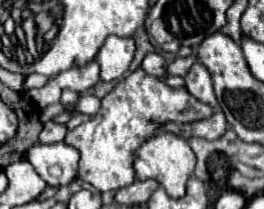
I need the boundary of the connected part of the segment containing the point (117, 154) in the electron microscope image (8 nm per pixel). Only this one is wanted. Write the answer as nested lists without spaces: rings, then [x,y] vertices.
[[[142,68],[134,70],[132,74],[128,74],[124,80],[120,80],[116,84],[114,90],[110,90],[104,98],[102,98],[102,106],[100,110],[90,118],[90,122],[84,122],[80,126],[76,126],[74,130],[70,130],[64,138],[64,144],[76,148],[80,152],[80,166],[78,166],[78,178],[82,182],[92,184],[98,192],[108,192],[108,190],[120,190],[126,188],[134,182],[134,170],[132,170],[132,156],[134,150],[150,136],[154,136],[158,132],[158,128],[166,122],[196,122],[202,118],[208,118],[214,110],[200,102],[198,98],[194,98],[192,94],[188,94],[188,90],[184,88],[170,88],[164,80],[156,78],[156,76],[148,76],[144,74]]]

